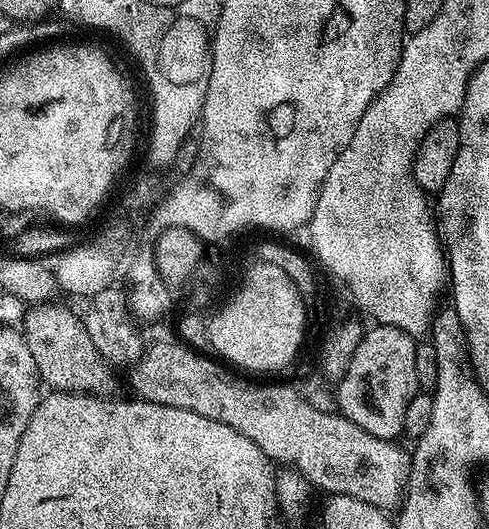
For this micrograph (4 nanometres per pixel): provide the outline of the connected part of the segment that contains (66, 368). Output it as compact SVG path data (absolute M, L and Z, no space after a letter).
M48 300L30 305L25 311L23 333L27 348L35 360L37 377L50 391L62 394L95 394L113 396L118 392L114 367L91 344L87 328L80 317L77 318L56 300Z

